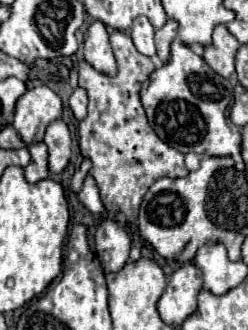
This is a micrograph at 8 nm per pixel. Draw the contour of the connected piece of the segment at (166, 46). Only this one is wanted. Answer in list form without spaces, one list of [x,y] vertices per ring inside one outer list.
[[[168,20],[164,28],[156,30],[156,48],[158,48],[158,58],[162,62],[168,62],[168,56],[170,56],[170,44],[172,40],[176,38],[176,32],[178,32],[178,24],[174,20]]]

